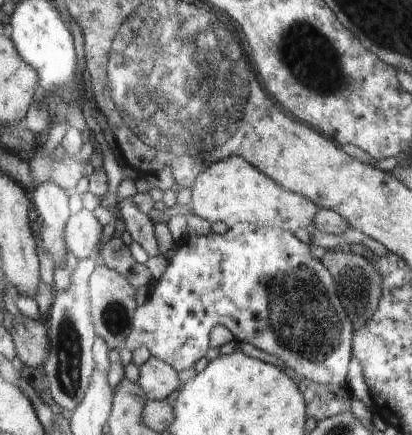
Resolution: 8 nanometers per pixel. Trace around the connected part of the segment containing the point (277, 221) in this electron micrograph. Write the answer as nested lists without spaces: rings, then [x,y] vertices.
[[[241,157],[217,161],[216,165],[197,177],[196,184],[191,188],[192,212],[210,223],[225,222],[229,229],[240,223],[251,223],[255,226],[277,227],[294,233],[297,228],[309,226],[319,208],[305,195],[289,192]]]

